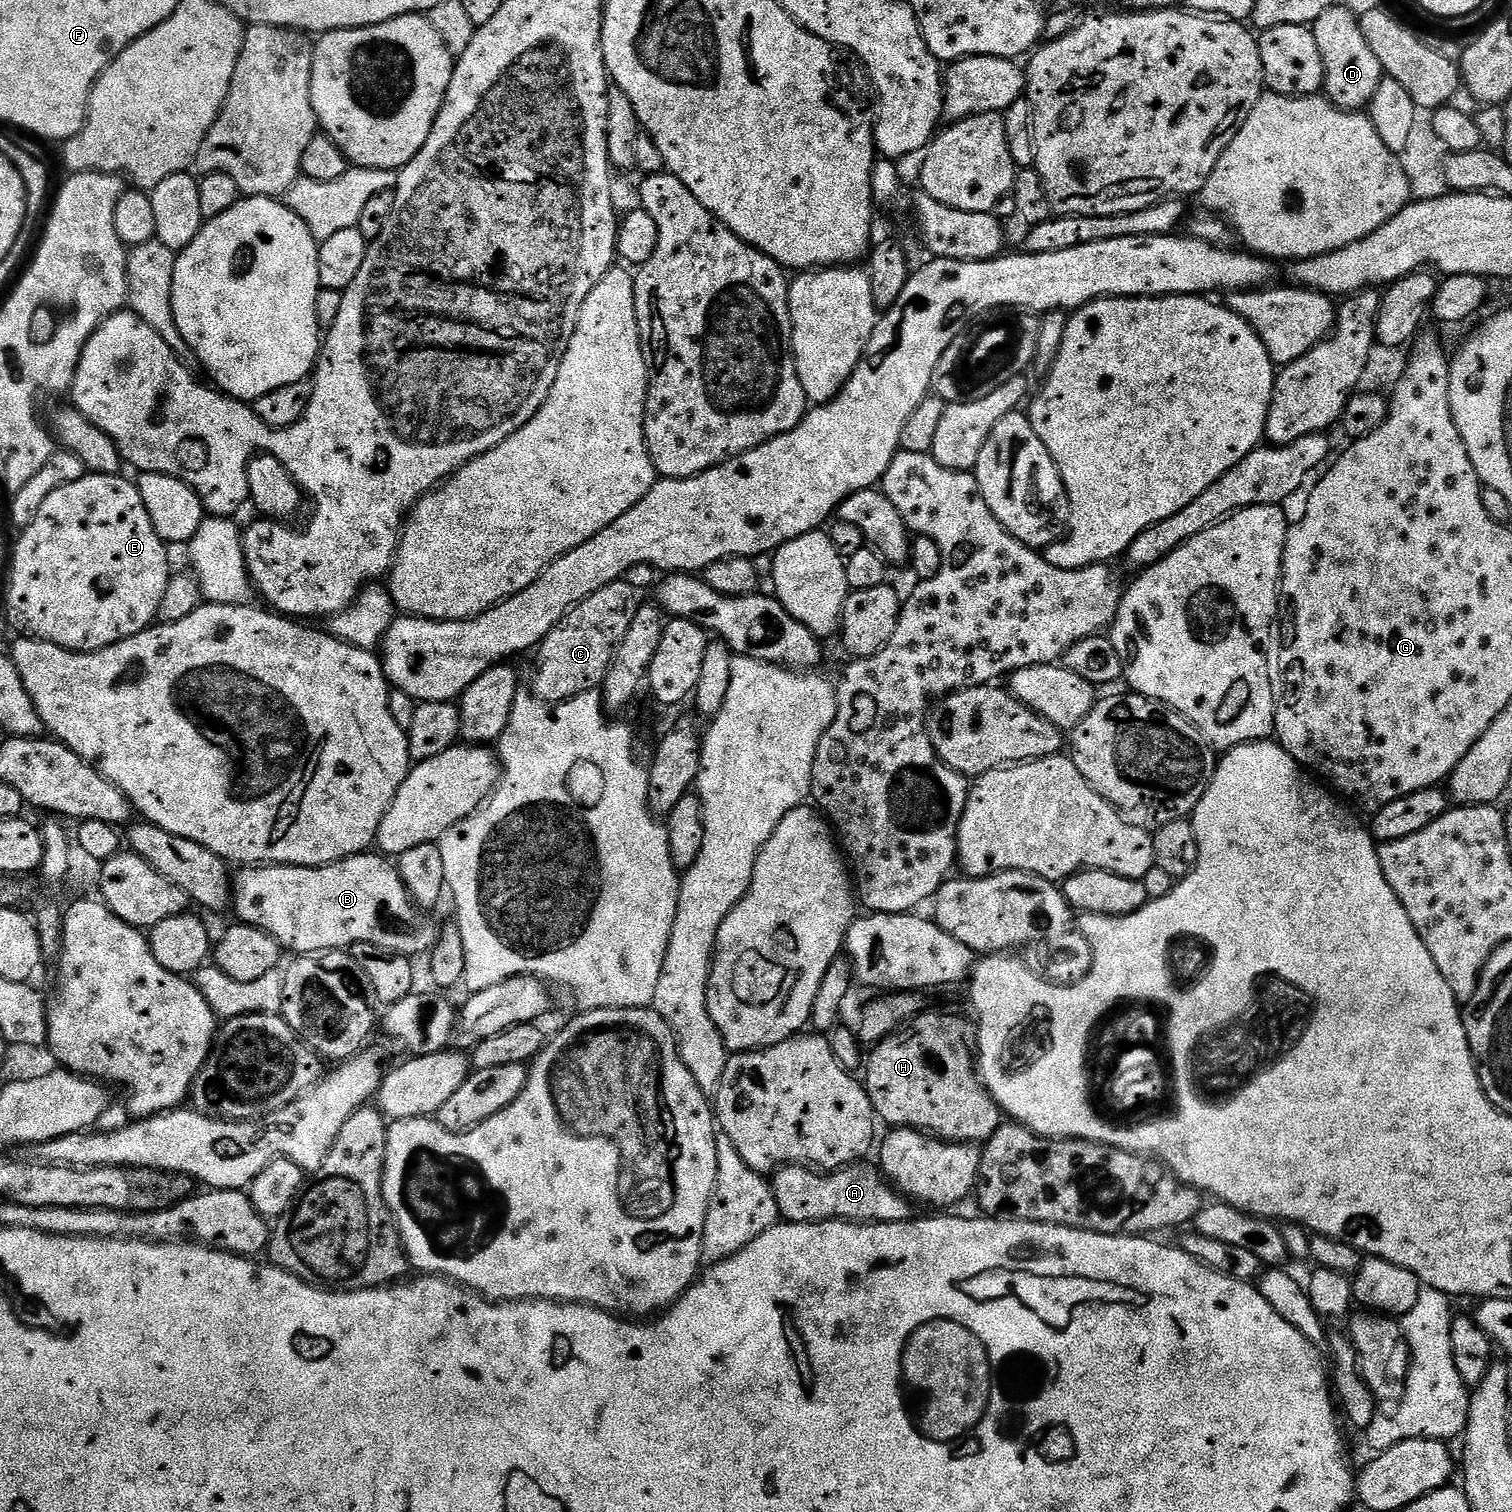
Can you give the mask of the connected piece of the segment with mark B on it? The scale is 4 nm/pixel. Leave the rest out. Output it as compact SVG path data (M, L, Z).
M361 854L359 856L351 856L345 860L339 860L337 864L324 864L320 868L293 868L291 866L244 866L239 869L238 874L235 873L234 879L231 881L231 911L236 911L235 919L241 924L249 924L255 928L260 928L264 932L269 932L275 940L280 944L281 949L292 951L292 954L303 954L305 952L321 952L322 950L330 950L331 948L351 949L353 944L373 944L374 946L382 946L391 952L397 952L409 958L417 958L423 954L431 953L432 947L436 944L436 939L440 936L440 928L431 920L431 915L425 914L418 907L412 898L412 893L408 891L408 887L402 882L399 867L391 859L385 858L383 855Z

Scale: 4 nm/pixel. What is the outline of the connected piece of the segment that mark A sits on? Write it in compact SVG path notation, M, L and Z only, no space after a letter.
M857 1162L829 1172L802 1164L789 1164L776 1169L770 1183L781 1217L794 1224L817 1224L823 1220L893 1224L913 1219L917 1215L917 1205L893 1187L875 1163L868 1163Z

